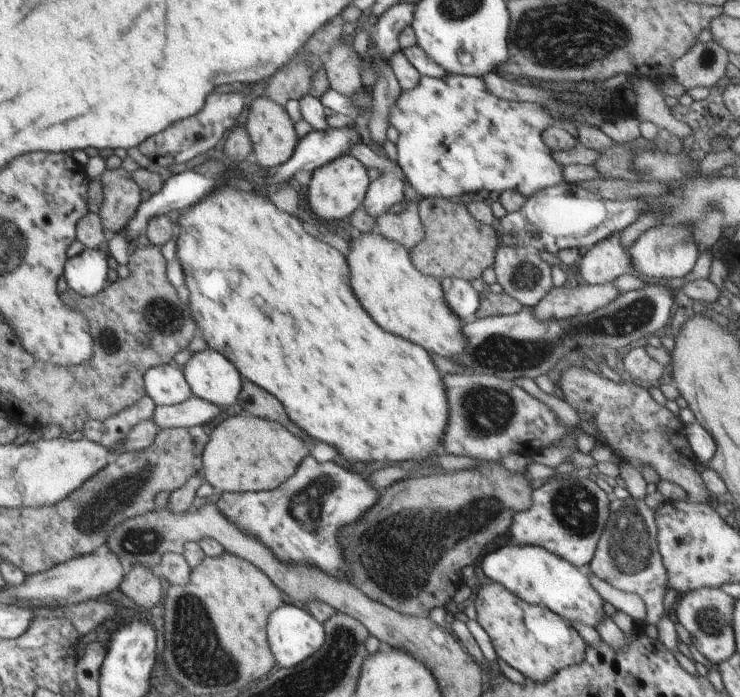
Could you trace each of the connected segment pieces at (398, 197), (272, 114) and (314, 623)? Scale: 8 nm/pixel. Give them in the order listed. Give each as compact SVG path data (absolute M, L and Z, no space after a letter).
M364 143L354 145L348 152L363 161L368 169L376 168L380 172L380 176L369 184L363 202L370 215L378 218L404 200L407 182L397 161L388 159L385 154L376 154Z
M266 95L255 99L245 127L250 135L253 154L258 165L273 170L293 155L299 141L294 131L294 123L285 107L271 101Z
M284 604L270 615L268 620L267 639L272 654L278 666L289 669L300 664L303 660L315 655L323 647L326 633L323 623L318 622L314 616L299 604Z

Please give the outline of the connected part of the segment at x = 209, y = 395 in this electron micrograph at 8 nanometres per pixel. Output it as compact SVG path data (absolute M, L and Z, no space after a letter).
M204 349L201 352L193 353L184 365L182 372L194 395L206 399L224 409L237 402L237 398L243 387L244 378L234 364L214 349Z

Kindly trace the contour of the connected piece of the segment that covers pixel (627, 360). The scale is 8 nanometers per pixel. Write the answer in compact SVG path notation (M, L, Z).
M638 343L625 354L623 359L624 370L632 380L642 382L644 385L656 384L663 372L666 372L659 362L646 353L644 343Z

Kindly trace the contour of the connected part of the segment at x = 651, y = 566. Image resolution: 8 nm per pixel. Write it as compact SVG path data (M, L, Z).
M631 496L626 500L613 500L609 504L609 511L608 522L588 568L613 587L640 595L647 608L647 624L657 627L665 614L662 600L669 580L657 543L655 512L649 509L644 499Z

